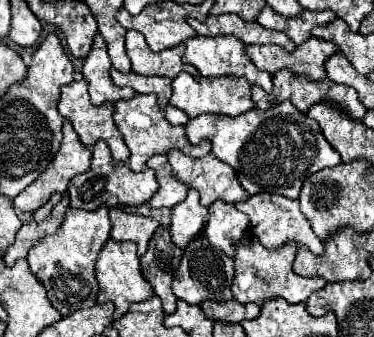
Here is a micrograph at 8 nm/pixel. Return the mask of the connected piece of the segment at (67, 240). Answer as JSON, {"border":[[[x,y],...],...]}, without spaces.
{"border":[[[100,207],[96,211],[86,209],[68,209],[62,227],[56,235],[48,235],[28,251],[28,265],[32,273],[40,279],[40,283],[48,291],[50,303],[62,313],[74,313],[84,307],[96,305],[96,255],[100,247],[108,241],[112,231],[112,223],[108,217],[108,207]]]}

